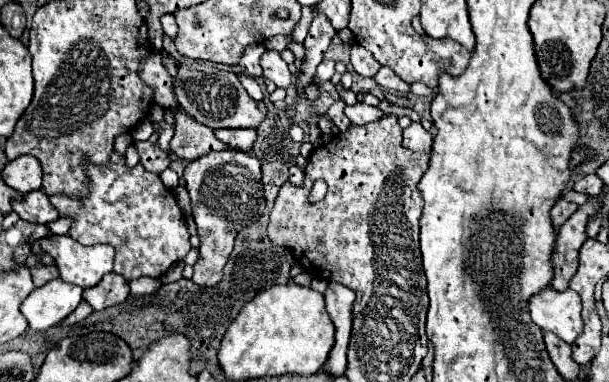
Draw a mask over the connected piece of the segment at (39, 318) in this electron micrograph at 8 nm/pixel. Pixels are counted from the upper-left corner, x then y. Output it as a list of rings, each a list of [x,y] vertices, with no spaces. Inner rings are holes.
[[[55,278],[41,288],[35,288],[21,304],[21,312],[31,330],[47,330],[65,320],[83,300],[83,288]]]

